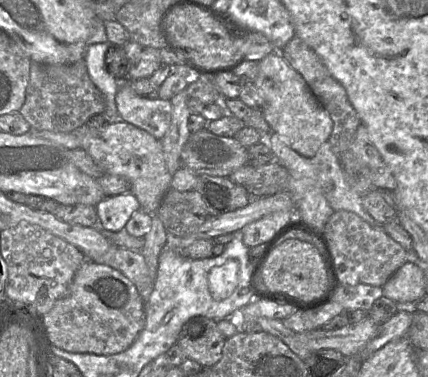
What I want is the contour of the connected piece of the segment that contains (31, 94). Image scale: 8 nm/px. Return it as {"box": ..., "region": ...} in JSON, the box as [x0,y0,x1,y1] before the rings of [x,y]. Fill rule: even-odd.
{"box":[19,59,104,133],"region":[[[84,59],[58,65],[31,63],[26,99],[19,112],[32,129],[70,133],[104,110],[104,96],[90,79]]]}

